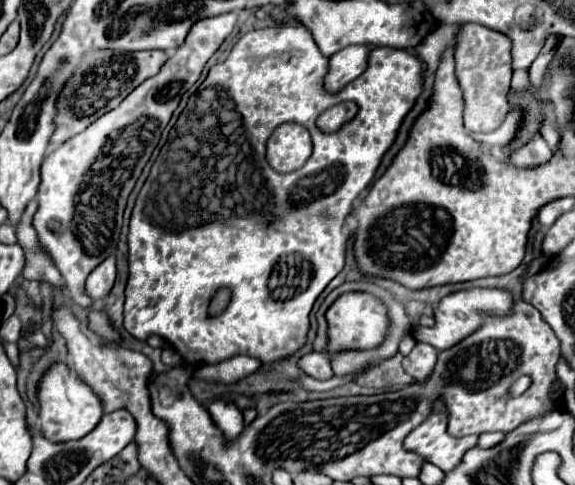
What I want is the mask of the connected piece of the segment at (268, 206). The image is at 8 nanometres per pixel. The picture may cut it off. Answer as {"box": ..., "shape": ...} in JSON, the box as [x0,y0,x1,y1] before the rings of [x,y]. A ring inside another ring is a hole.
{"box":[123,25,423,365],"shape":[[[277,25],[277,27],[249,31],[237,41],[237,45],[231,49],[229,57],[209,71],[205,83],[201,83],[199,91],[189,99],[187,107],[179,115],[177,123],[169,131],[167,143],[161,147],[159,157],[153,163],[147,181],[139,191],[139,197],[137,197],[137,203],[135,203],[135,209],[131,215],[129,235],[127,235],[127,239],[129,239],[129,281],[127,281],[127,289],[125,289],[127,299],[124,302],[123,312],[124,329],[127,329],[131,335],[135,335],[137,339],[147,339],[151,335],[159,335],[159,337],[171,341],[171,345],[187,361],[203,363],[203,365],[225,361],[235,355],[257,357],[267,365],[267,363],[283,359],[285,355],[291,355],[303,347],[303,343],[307,339],[307,331],[309,331],[309,313],[311,313],[315,299],[345,265],[345,251],[347,251],[347,241],[349,241],[347,235],[343,233],[345,217],[351,213],[353,201],[357,199],[357,195],[365,187],[369,187],[369,183],[373,181],[373,175],[381,163],[381,157],[393,145],[393,141],[397,137],[397,129],[399,129],[403,117],[413,107],[415,99],[419,97],[421,85],[423,85],[421,61],[405,49],[391,49],[391,47],[371,49],[369,69],[363,75],[359,75],[355,81],[347,83],[339,93],[325,91],[323,79],[325,79],[327,71],[329,71],[329,59],[319,51],[319,47],[315,45],[315,39],[311,37],[311,31],[303,25],[297,25],[297,27]],[[343,101],[355,101],[359,105],[357,117],[345,129],[341,129],[337,133],[321,133],[315,125],[315,119],[319,117],[319,113],[323,113],[325,109],[329,109],[337,103],[343,103]],[[289,121],[307,127],[313,144],[313,153],[311,153],[307,165],[303,165],[301,169],[291,171],[291,173],[277,173],[265,159],[265,149],[267,149],[265,145],[267,145],[267,139],[271,137],[271,133],[275,131],[275,127],[281,123],[289,123]],[[321,171],[325,171],[325,177],[315,177]],[[223,287],[227,287],[231,291],[227,309],[223,313],[219,313],[217,317],[209,317],[209,303],[211,303],[213,295]]]}

